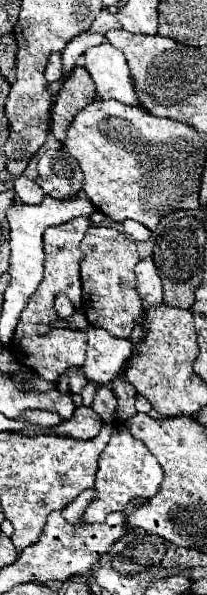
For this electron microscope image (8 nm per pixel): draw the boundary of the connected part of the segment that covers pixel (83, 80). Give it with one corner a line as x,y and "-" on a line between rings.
73,68
51,110
51,134
63,142
75,114
95,100
95,84
85,68

